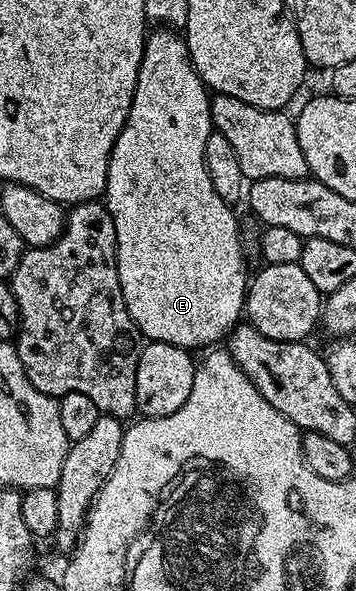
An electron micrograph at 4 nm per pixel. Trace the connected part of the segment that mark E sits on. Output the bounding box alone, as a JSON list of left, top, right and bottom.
[103,26,247,350]

